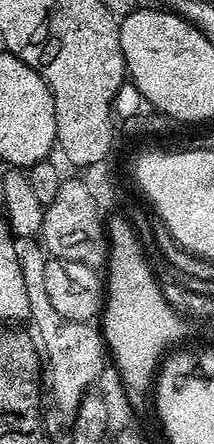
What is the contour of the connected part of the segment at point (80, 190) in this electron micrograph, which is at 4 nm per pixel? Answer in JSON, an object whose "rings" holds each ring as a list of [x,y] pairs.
{"rings":[[[82,179],[63,180],[56,197],[50,205],[45,206],[40,241],[51,258],[87,264],[97,271],[105,266],[108,256],[108,238],[104,213],[99,209],[96,200],[92,199],[92,194]]]}

